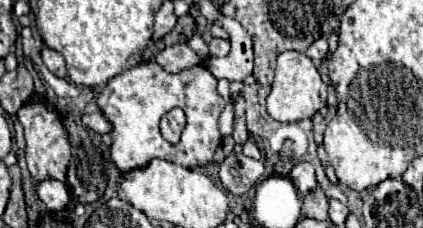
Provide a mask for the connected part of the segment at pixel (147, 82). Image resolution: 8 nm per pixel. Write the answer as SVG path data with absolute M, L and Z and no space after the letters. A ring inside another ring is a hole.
M156 62L138 64L118 76L114 76L100 92L98 106L104 116L112 122L112 146L110 156L120 174L146 168L154 158L172 160L180 166L194 168L204 166L212 160L222 134L218 128L218 118L226 102L216 92L216 78L204 68L186 68L180 74L164 72ZM172 108L182 108L186 112L186 128L178 146L172 146L160 134L160 118Z

